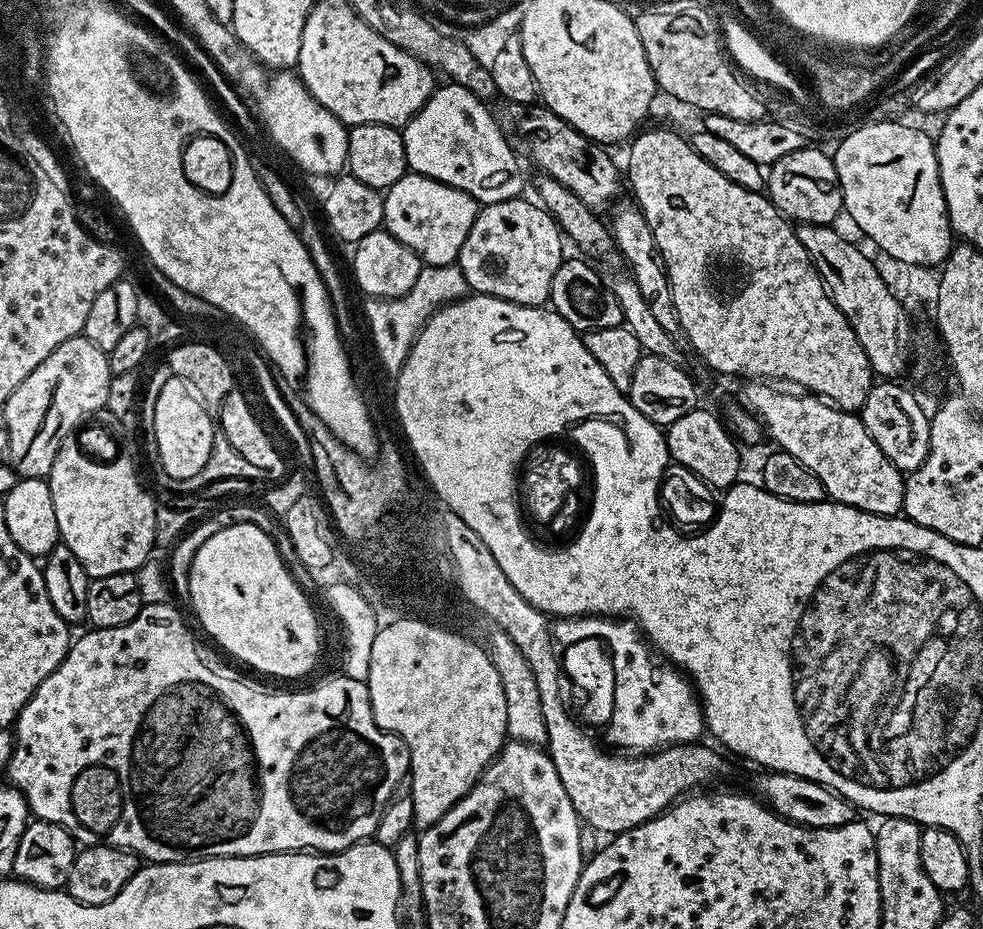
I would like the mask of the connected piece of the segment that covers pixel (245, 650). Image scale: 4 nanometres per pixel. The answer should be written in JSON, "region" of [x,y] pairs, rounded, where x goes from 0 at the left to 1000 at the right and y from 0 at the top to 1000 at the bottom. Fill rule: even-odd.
{"region":[[[236,564],[222,571],[218,579],[210,579],[201,588],[201,596],[197,596],[189,640],[195,645],[204,674],[246,714],[289,732],[301,732],[320,717],[326,706],[326,676],[321,673],[317,646],[301,629],[280,583],[262,565]]]}

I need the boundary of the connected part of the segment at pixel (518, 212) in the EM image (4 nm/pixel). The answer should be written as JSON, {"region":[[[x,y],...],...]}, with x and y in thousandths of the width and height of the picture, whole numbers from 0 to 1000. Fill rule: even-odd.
{"region":[[[533,214],[512,215],[506,220],[491,221],[485,227],[483,239],[478,243],[478,252],[474,252],[474,260],[470,260],[466,285],[473,297],[475,309],[481,315],[508,319],[510,323],[524,323],[530,327],[545,329],[556,324],[562,318],[564,295],[576,279],[576,258],[557,225],[548,219],[540,220]]]}

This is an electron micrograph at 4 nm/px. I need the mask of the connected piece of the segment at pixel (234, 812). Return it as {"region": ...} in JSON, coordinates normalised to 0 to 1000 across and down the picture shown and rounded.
{"region":[[[171,648],[148,650],[130,672],[90,678],[78,693],[76,690],[70,696],[64,713],[41,735],[37,746],[17,770],[12,816],[6,831],[12,834],[11,843],[27,863],[30,875],[38,883],[68,891],[82,910],[106,911],[111,904],[115,914],[137,918],[143,927],[157,930],[181,930],[213,921],[266,921],[280,917],[337,919],[379,903],[391,869],[404,856],[403,847],[416,839],[419,817],[413,799],[407,792],[385,781],[378,767],[373,735],[343,726],[310,745],[268,745],[264,741],[255,741],[240,728],[219,723],[199,703],[194,678],[187,673],[182,657],[173,651]]]}

